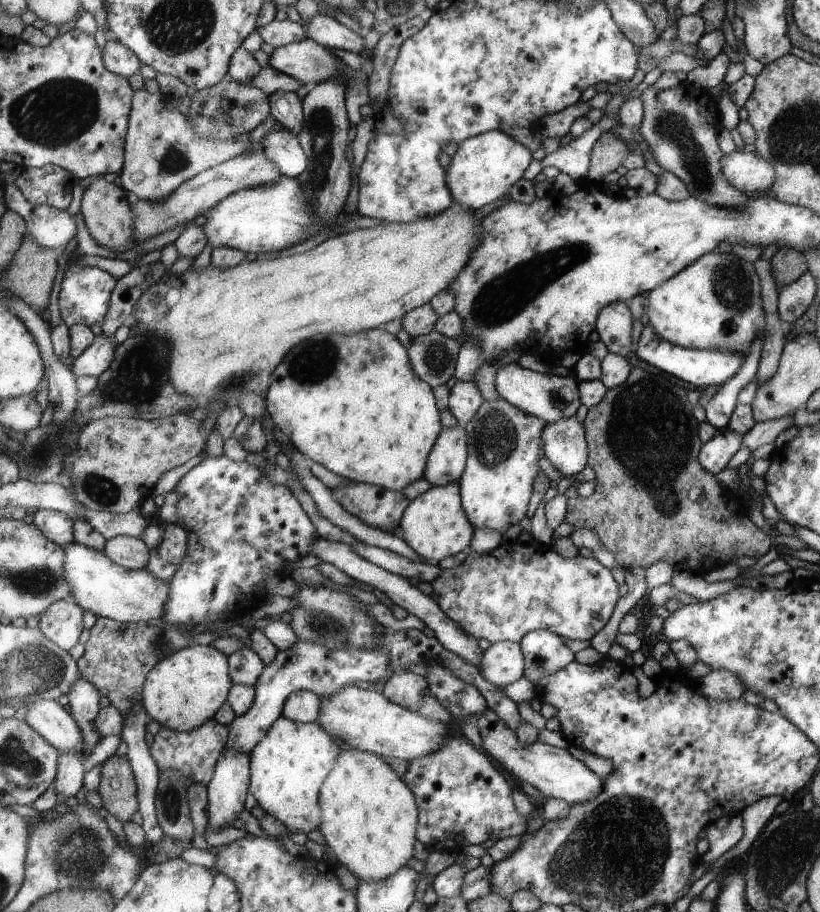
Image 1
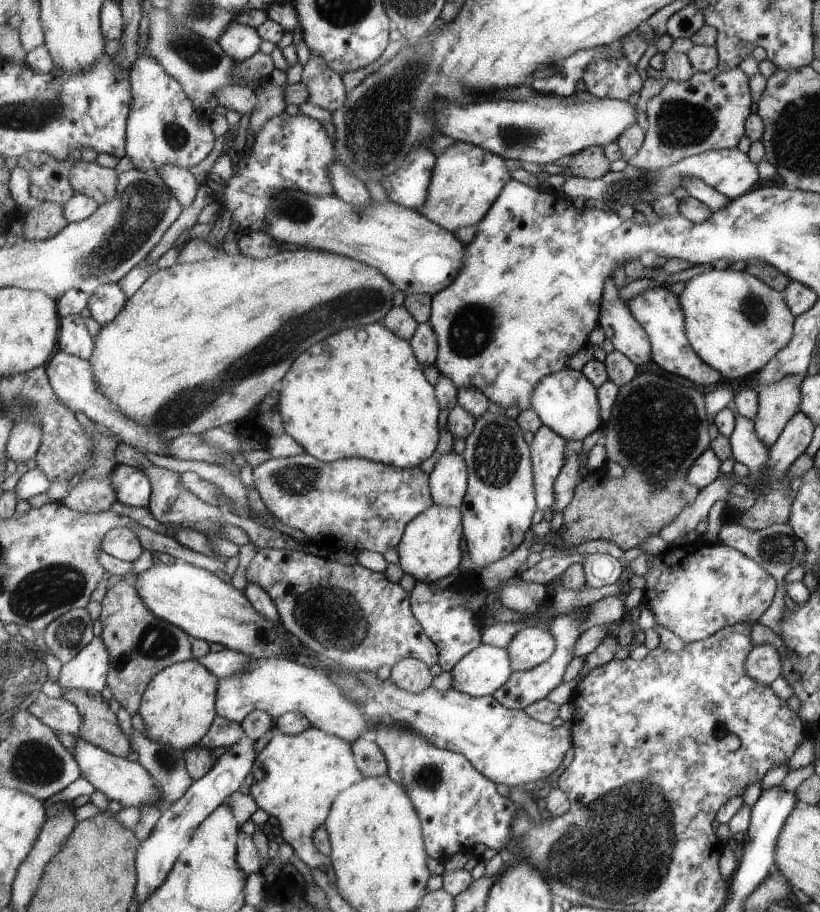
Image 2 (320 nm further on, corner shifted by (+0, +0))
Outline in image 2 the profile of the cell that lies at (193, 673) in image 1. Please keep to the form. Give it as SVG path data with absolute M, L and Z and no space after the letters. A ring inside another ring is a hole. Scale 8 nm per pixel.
M195 658L168 666L165 670L159 672L159 674L156 674L144 692L142 705L138 710L138 713L143 718L146 735L151 740L184 751L195 747L208 734L213 721L219 715L216 709L219 683L220 678Z

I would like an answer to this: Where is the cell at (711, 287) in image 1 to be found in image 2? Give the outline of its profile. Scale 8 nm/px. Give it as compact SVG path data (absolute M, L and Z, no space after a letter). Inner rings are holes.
M709 268L685 283L678 303L692 348L727 380L757 372L792 338L793 316L784 298L749 272Z

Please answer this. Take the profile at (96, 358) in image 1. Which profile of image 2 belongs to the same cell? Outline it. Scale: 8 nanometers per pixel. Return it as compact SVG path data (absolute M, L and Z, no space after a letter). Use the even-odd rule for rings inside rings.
M120 281L104 284L91 293L88 308L101 326L109 324L125 308L128 296Z

